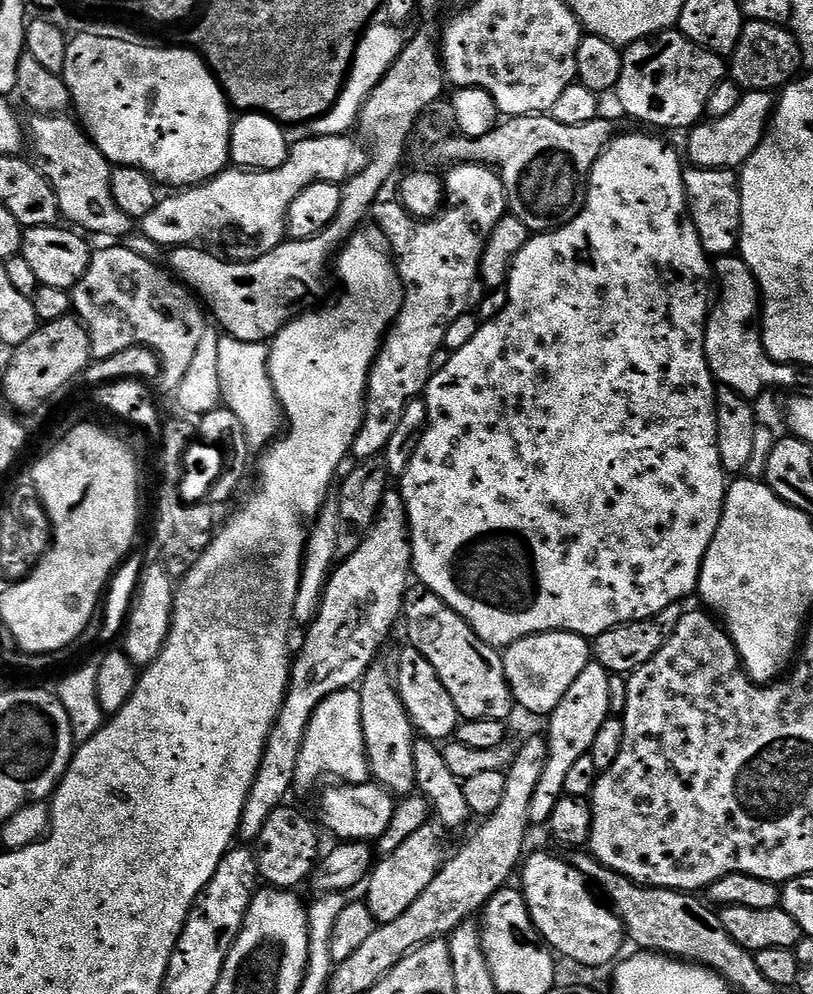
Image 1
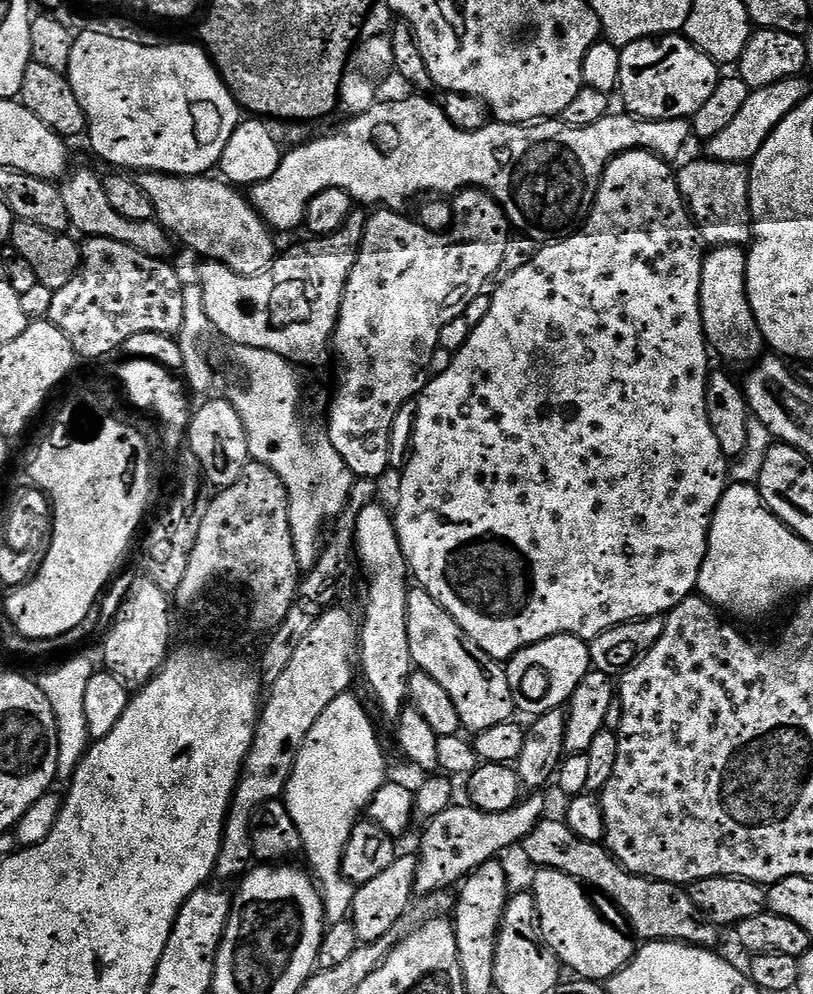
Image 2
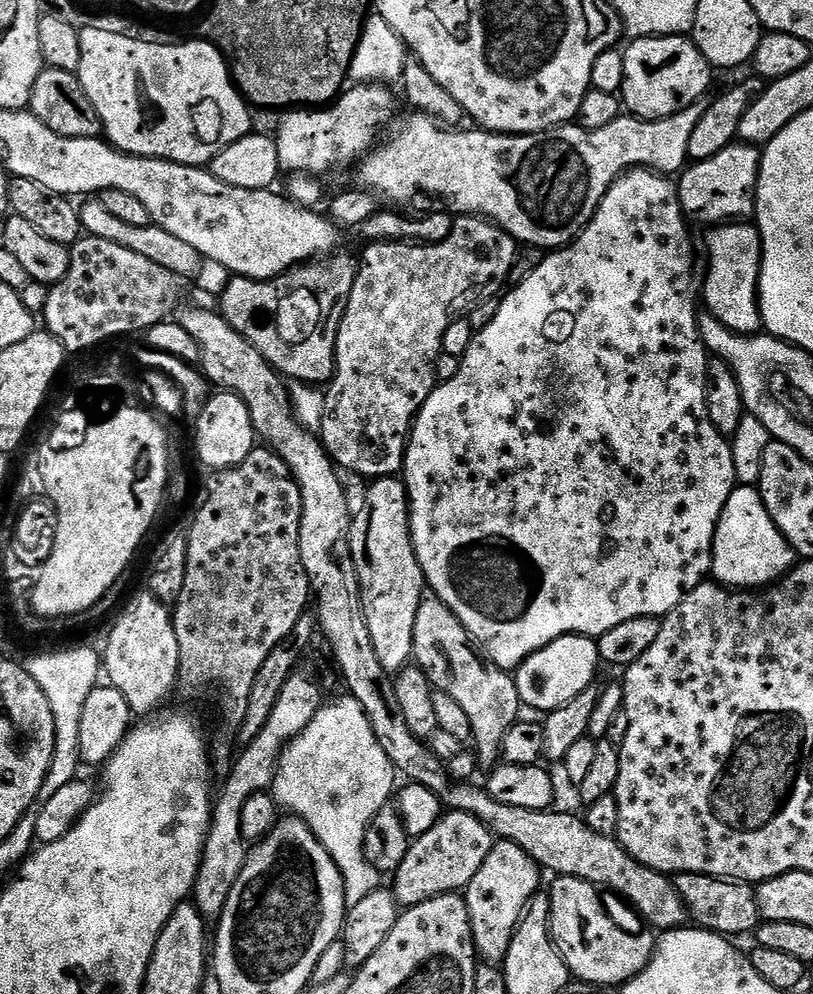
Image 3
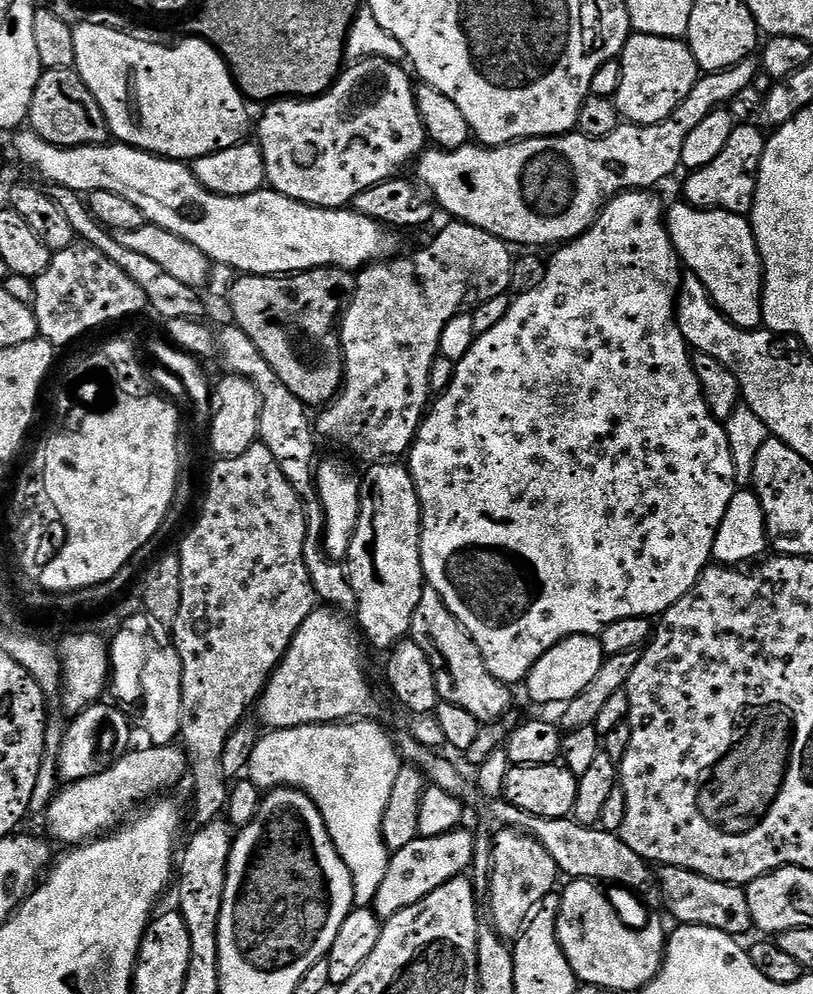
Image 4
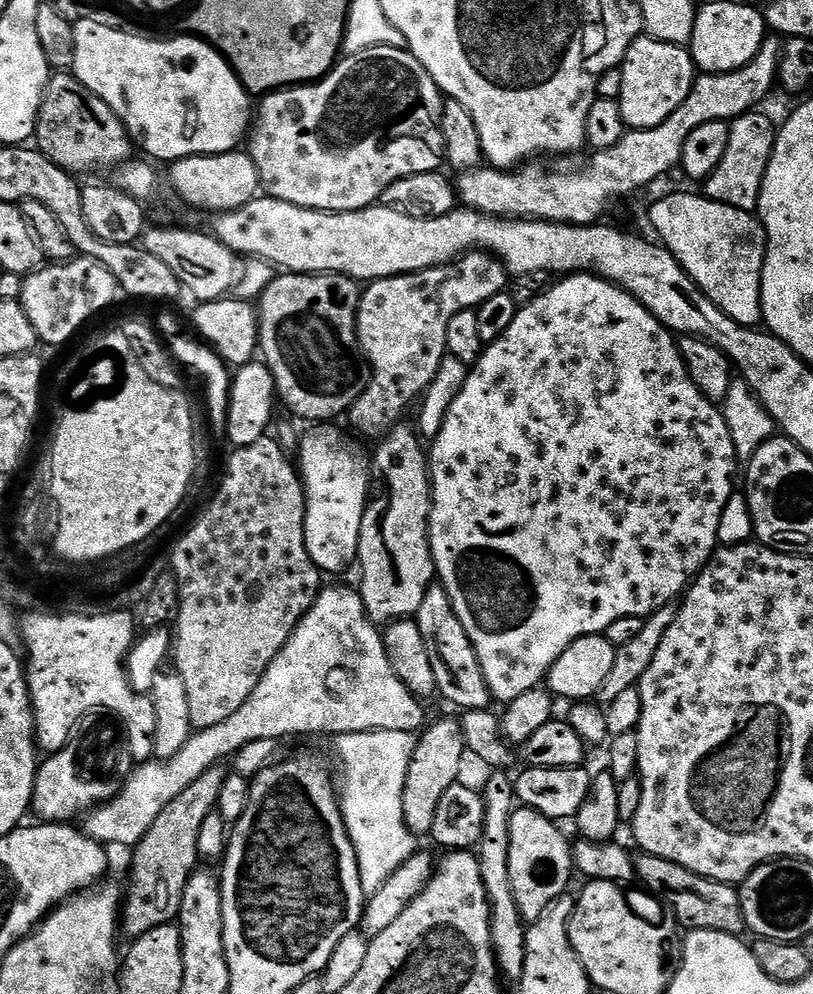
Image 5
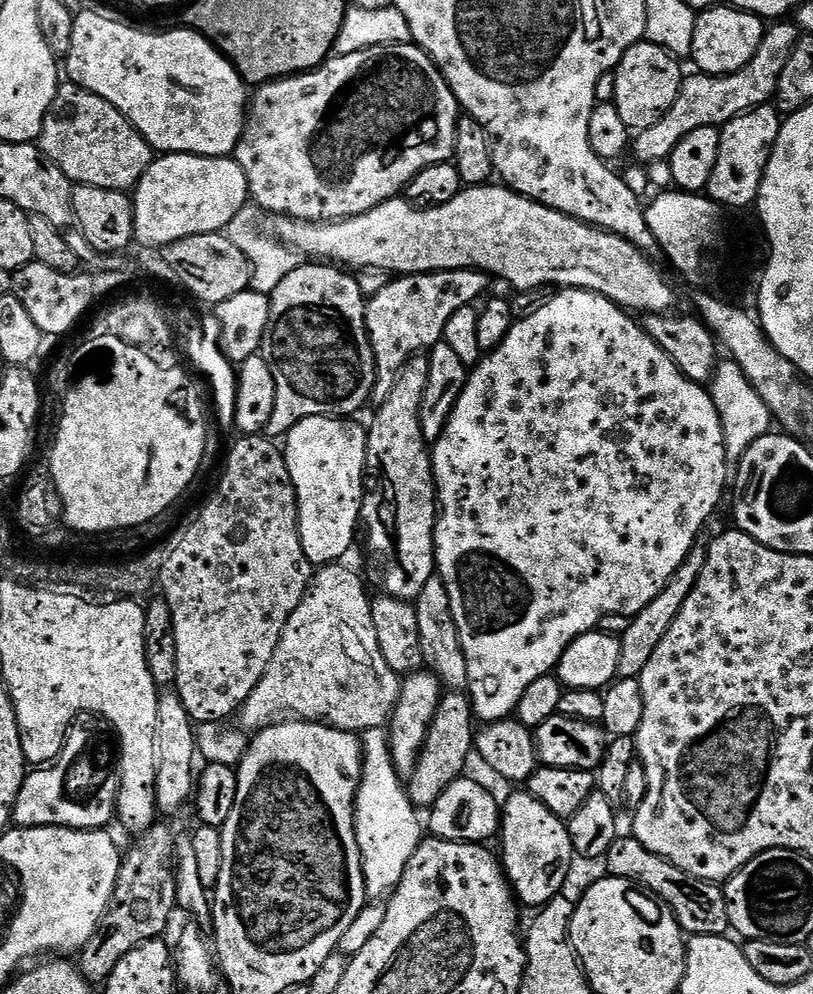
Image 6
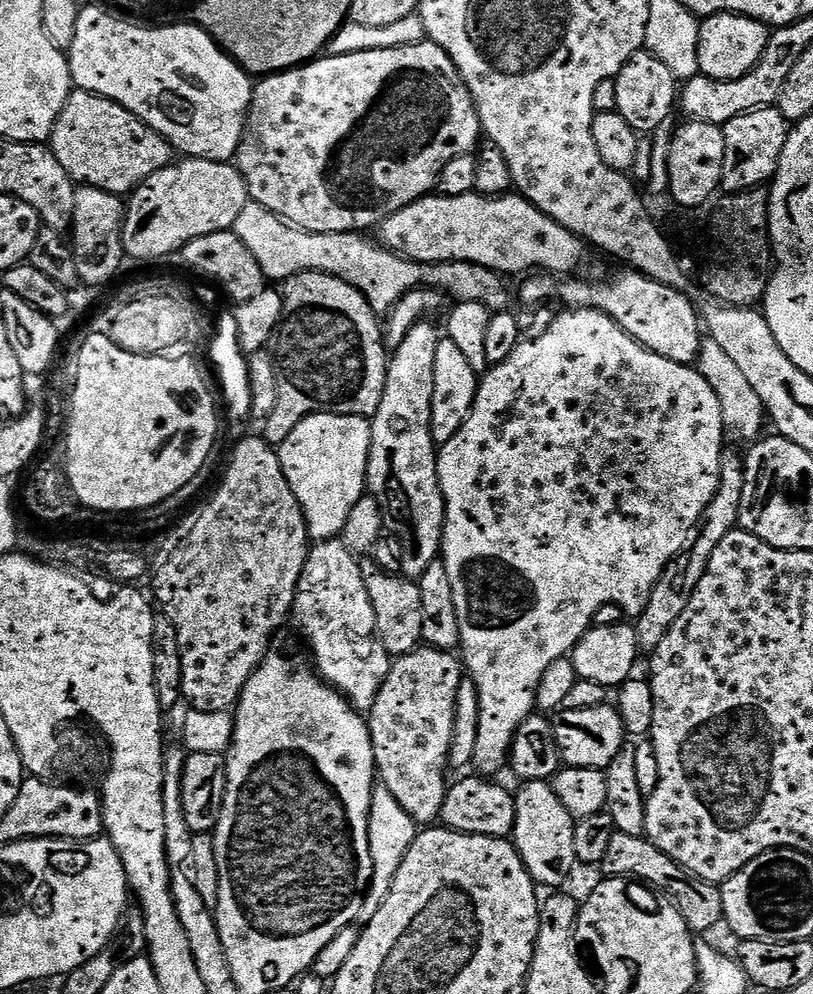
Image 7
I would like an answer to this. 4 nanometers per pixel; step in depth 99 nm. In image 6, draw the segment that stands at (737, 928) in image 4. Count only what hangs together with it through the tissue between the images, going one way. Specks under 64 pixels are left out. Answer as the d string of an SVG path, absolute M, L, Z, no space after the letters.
M631 834L617 835L606 859L608 875L632 880L667 904L675 912L676 921L689 937L729 935L730 910L726 902L726 894L719 883L694 878L694 874L686 874L686 870L678 870L678 866L674 866L666 858L646 850L646 846L642 846L642 842L638 842Z

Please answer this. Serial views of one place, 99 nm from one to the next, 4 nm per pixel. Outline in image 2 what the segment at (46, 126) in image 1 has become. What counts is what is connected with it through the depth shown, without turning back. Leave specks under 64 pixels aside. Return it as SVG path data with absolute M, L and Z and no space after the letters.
M80 172L77 176L71 176L69 175L63 181L62 191L66 198L68 223L73 229L77 228L78 231L84 232L85 237L97 236L98 238L110 238L114 242L122 242L155 260L168 258L172 252L174 240L159 223L152 220L130 222L126 218L122 218L122 214L118 214L118 210L114 210L114 206L110 206L110 202L106 202L104 180L96 177L94 173Z

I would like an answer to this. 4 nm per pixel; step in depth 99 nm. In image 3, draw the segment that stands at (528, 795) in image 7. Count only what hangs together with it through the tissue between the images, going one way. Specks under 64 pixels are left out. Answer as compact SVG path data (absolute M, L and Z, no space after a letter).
M509 840L496 842L496 845L485 854L484 861L481 864L479 861L478 867L472 873L472 881L463 889L462 895L468 907L468 918L472 923L474 947L487 963L496 966L503 961L512 941L512 935L516 933L516 927L519 926L529 902L541 891L540 875L542 875L540 865L528 857L526 850L514 846L514 842Z

